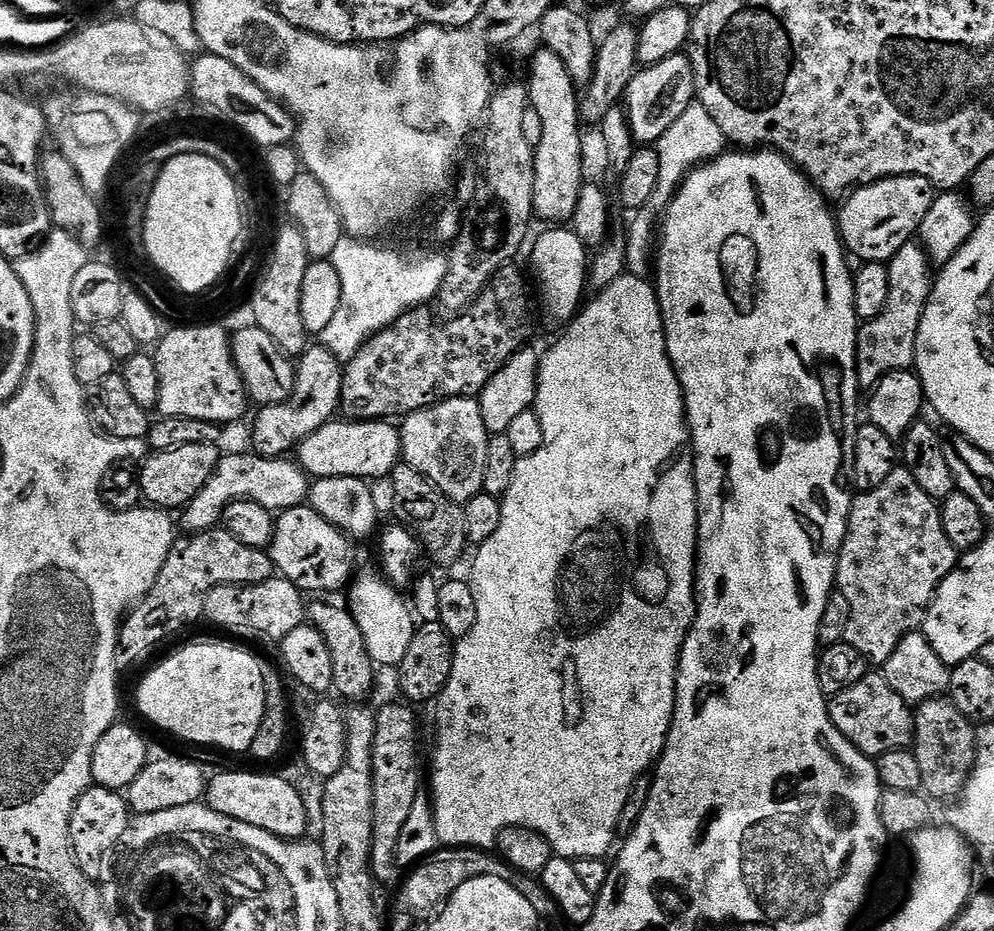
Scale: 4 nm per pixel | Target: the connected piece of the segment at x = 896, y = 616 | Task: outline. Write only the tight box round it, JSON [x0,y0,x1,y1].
[835,466,958,666]

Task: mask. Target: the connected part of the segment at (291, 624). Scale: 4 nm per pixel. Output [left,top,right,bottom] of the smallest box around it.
[204,578,306,645]

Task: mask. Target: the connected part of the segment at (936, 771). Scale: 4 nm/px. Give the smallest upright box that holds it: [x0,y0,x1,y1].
[910,698,977,801]

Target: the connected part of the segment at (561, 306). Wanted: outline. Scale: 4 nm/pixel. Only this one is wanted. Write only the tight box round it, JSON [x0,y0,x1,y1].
[532,226,588,330]

